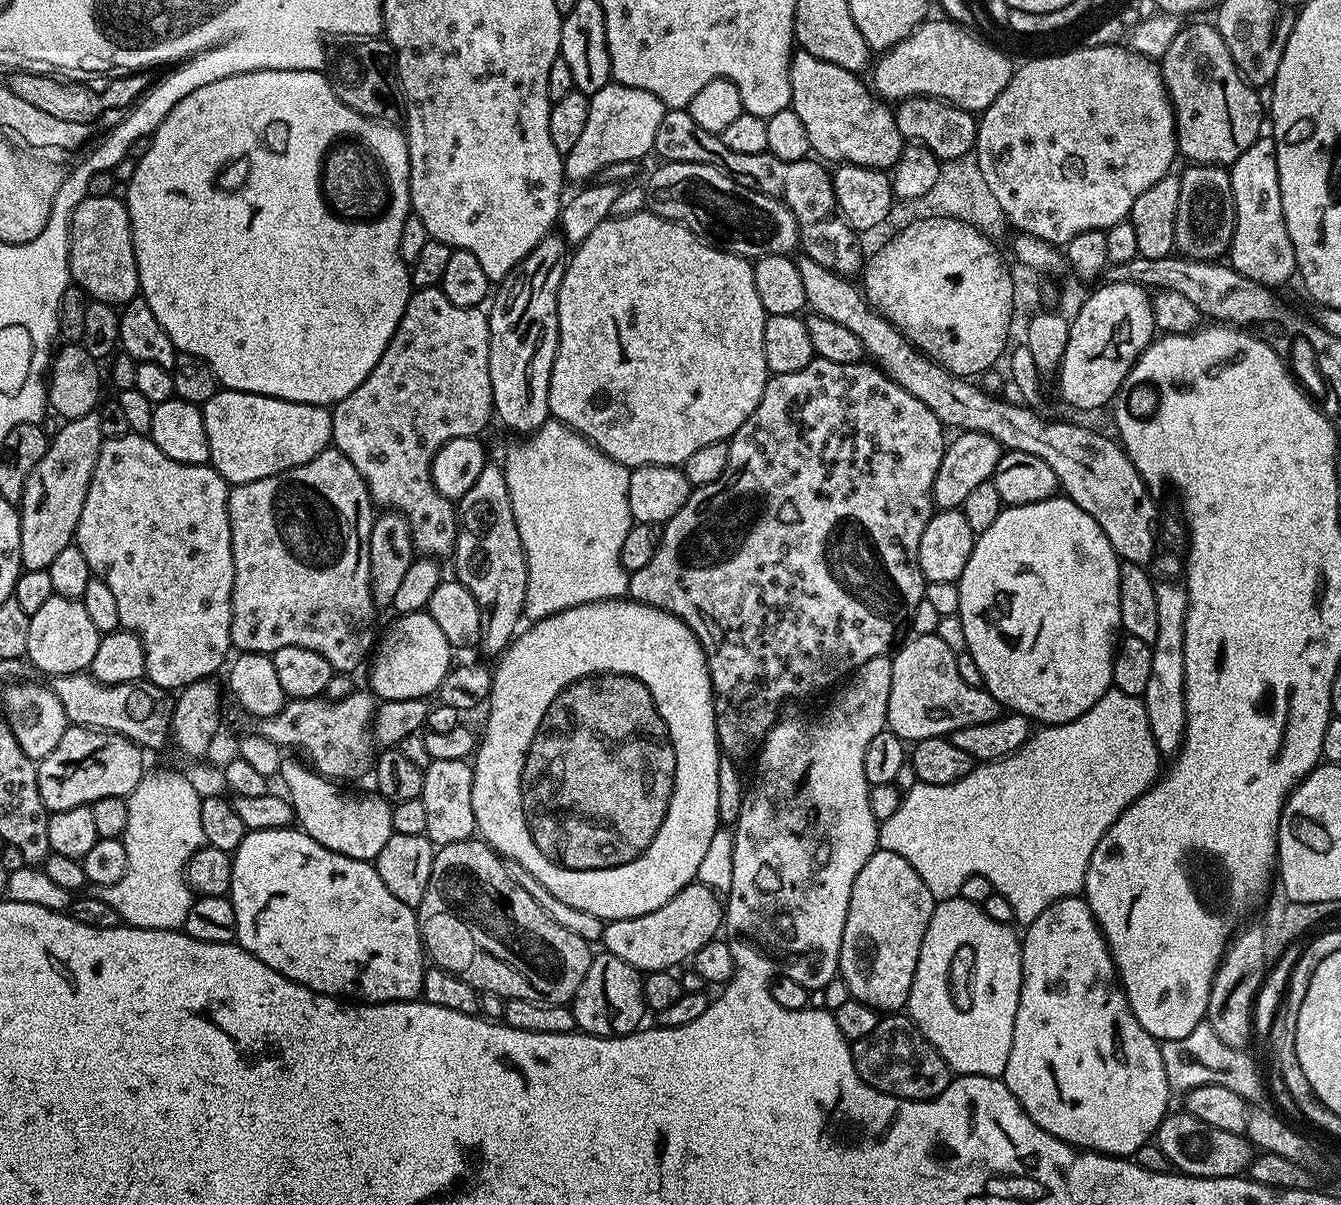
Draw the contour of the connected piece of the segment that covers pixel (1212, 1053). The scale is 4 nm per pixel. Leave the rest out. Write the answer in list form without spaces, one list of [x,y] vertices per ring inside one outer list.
[[[1208,1023],[1194,1026],[1183,1038],[1165,1040],[1160,1045],[1162,1066],[1166,1070],[1166,1082],[1173,1093],[1187,1094],[1191,1088],[1213,1084],[1226,1086],[1226,1090],[1234,1090],[1243,1100],[1256,1102],[1260,1096],[1260,1072],[1256,1064],[1247,1055],[1247,1051],[1231,1048],[1214,1034]]]

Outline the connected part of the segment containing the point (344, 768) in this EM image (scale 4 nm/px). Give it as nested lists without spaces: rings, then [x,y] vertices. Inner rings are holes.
[[[353,690],[341,700],[329,700],[318,696],[292,698],[285,703],[278,714],[260,720],[258,731],[281,749],[297,748],[303,759],[321,776],[335,782],[356,780],[373,771],[374,737],[372,722],[378,707],[378,700],[371,691]]]

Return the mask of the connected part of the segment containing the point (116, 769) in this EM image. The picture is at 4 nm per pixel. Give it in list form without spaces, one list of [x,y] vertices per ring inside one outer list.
[[[70,726],[58,746],[36,764],[38,794],[49,813],[74,810],[74,806],[91,806],[102,798],[127,798],[146,774],[143,755],[140,745],[125,736]]]

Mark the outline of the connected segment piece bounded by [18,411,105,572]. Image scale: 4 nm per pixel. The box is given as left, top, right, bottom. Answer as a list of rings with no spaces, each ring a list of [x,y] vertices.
[[[99,411],[63,421],[59,426],[56,433],[51,433],[46,454],[42,454],[38,466],[30,470],[18,505],[20,567],[26,572],[47,569],[54,557],[73,543],[94,466],[98,466],[98,454],[105,441]]]

